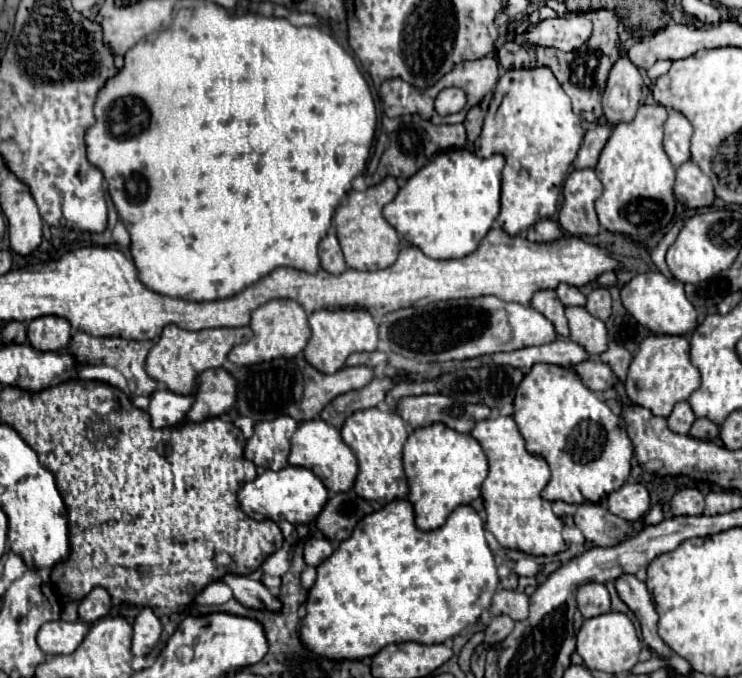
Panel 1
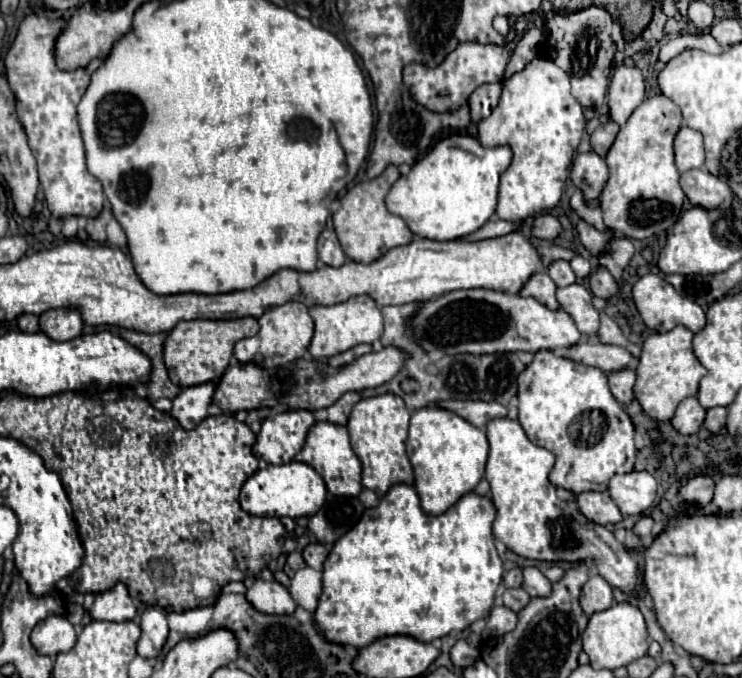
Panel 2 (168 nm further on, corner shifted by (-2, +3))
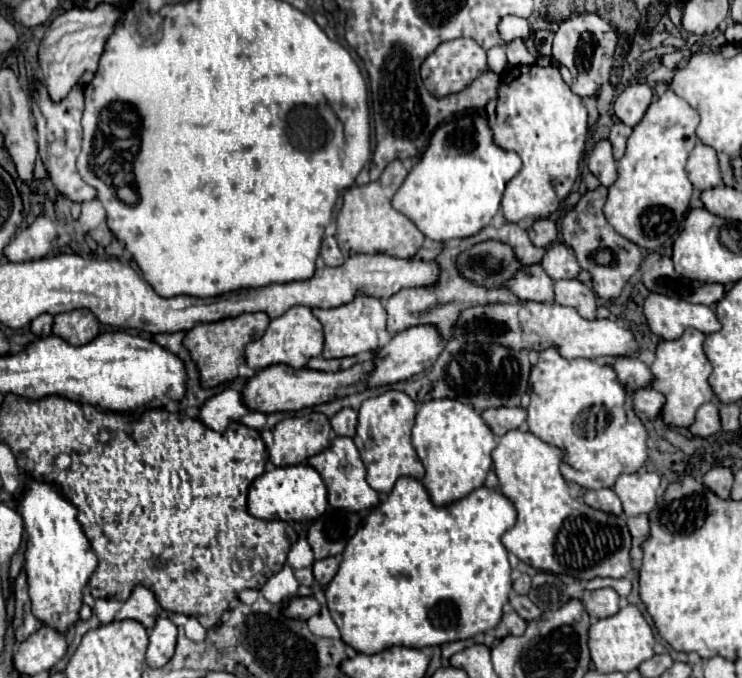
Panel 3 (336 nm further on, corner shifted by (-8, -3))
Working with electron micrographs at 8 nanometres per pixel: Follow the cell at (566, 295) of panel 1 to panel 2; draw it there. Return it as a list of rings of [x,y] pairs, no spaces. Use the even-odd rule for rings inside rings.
[[[564,260],[552,262],[552,264],[548,266],[548,274],[550,274],[550,278],[556,282],[556,286],[570,286],[570,284],[576,282],[576,276],[574,276],[570,264],[564,262]]]

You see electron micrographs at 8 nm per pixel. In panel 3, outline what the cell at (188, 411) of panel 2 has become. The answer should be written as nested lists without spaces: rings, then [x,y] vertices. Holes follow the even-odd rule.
[[[228,388],[228,390],[208,398],[208,402],[200,408],[200,420],[208,428],[212,428],[216,432],[224,432],[230,422],[238,422],[248,412],[250,410],[242,400],[242,392]]]

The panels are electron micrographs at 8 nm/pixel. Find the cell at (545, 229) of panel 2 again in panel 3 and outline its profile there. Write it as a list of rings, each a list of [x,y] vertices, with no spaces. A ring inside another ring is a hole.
[[[548,218],[534,220],[534,224],[530,224],[530,228],[528,228],[528,236],[530,236],[532,244],[538,248],[548,248],[552,242],[556,242],[556,234],[558,234],[556,222],[552,222]]]

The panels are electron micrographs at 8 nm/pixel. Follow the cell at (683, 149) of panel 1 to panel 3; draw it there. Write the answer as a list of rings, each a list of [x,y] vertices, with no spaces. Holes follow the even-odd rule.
[[[696,144],[696,148],[692,150],[692,154],[688,158],[686,172],[688,172],[692,186],[700,192],[722,186],[718,158],[716,158],[716,152],[710,146]]]

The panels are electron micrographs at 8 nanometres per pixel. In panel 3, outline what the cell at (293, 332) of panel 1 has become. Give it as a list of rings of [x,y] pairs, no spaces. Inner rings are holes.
[[[292,306],[286,314],[274,318],[260,340],[246,346],[246,364],[254,370],[262,370],[272,364],[288,364],[292,368],[304,368],[310,358],[320,356],[324,346],[322,324],[314,318],[308,306]]]

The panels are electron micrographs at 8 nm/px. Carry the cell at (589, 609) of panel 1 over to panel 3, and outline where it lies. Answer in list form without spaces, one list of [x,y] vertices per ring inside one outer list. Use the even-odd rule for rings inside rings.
[[[612,588],[602,590],[586,590],[582,596],[582,604],[590,618],[608,618],[618,612],[618,594]]]

